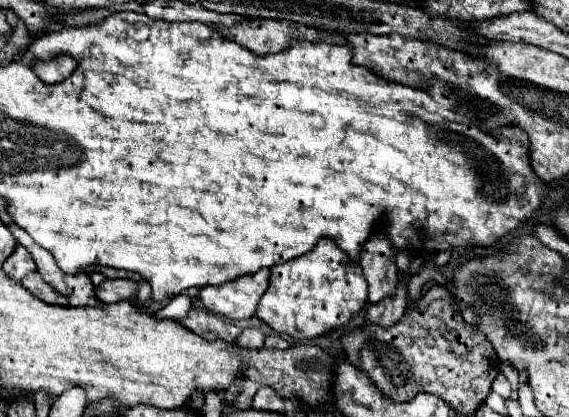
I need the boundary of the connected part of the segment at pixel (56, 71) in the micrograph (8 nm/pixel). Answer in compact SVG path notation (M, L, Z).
M57 56L57 60L51 60L51 62L37 62L35 72L39 74L41 80L55 84L65 80L73 72L73 66L75 66L75 60L71 56Z

